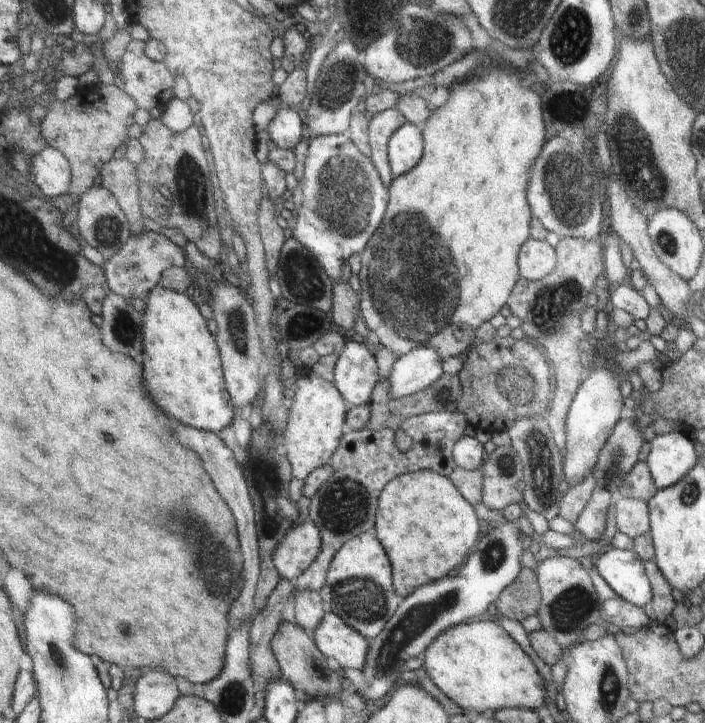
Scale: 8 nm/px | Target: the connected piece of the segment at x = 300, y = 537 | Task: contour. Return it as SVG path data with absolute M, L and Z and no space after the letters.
M304 521L285 534L273 554L280 578L295 582L321 552L321 531L312 521Z

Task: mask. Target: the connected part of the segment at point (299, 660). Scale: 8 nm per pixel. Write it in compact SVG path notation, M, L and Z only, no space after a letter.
M285 620L280 623L279 629L271 640L271 649L275 654L281 674L288 682L291 682L292 686L310 694L311 698L328 695L329 700L337 699L340 680L336 673L328 668L325 654L322 654L316 645L300 625Z

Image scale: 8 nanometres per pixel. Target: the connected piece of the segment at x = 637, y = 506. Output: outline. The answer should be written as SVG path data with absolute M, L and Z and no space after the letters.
M618 496L615 505L618 531L634 539L648 532L649 505L646 501Z

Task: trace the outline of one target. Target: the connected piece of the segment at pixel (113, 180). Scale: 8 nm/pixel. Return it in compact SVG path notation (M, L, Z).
M127 157L114 158L106 163L101 183L118 197L130 221L133 236L148 231L147 219L142 215L142 206L140 206L139 168Z

